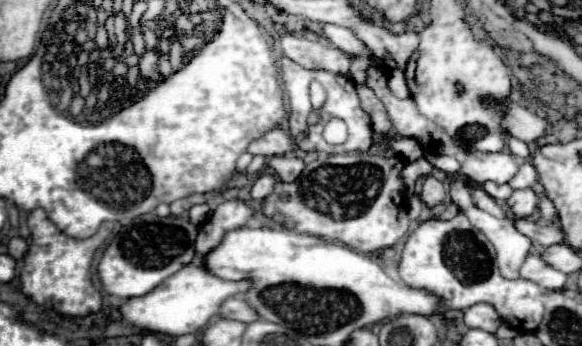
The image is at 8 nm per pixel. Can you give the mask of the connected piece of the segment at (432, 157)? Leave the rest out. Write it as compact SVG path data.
M427 153L424 157L432 166L449 174L458 173L461 167L457 160L446 155Z

